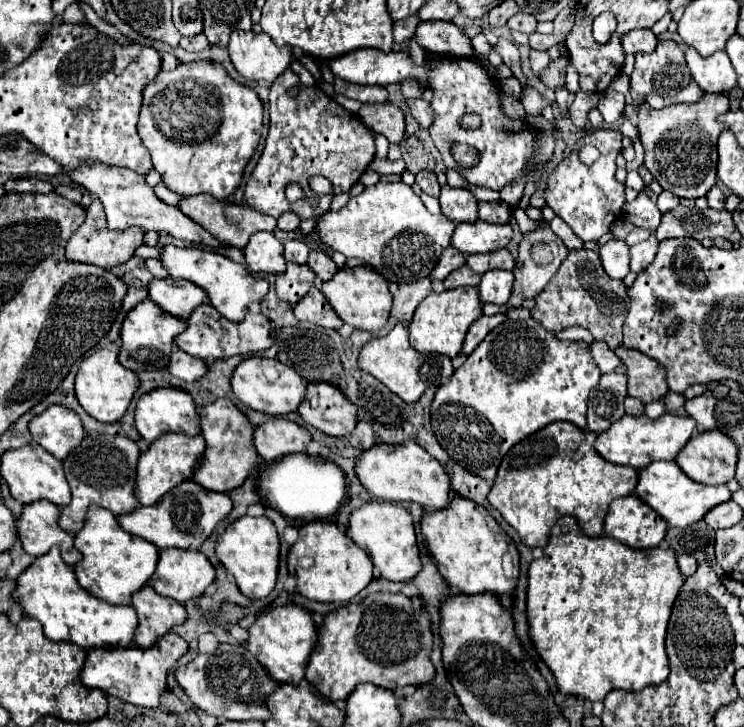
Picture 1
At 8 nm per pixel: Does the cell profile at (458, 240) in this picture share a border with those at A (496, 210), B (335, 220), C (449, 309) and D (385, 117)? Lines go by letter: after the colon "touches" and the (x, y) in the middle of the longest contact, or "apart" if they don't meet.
A: touches (491, 222)
B: touches (452, 234)
C: apart
D: apart

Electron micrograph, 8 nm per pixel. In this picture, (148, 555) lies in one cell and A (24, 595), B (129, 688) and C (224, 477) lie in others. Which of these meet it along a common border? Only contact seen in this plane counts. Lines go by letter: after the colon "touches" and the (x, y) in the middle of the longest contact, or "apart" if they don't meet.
A: touches (93, 594)
B: apart
C: apart

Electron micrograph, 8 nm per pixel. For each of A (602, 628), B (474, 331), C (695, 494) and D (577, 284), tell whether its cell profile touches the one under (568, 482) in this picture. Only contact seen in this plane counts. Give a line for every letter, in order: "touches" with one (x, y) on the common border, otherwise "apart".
A: touches (578, 524)
B: apart
C: touches (637, 481)
D: apart

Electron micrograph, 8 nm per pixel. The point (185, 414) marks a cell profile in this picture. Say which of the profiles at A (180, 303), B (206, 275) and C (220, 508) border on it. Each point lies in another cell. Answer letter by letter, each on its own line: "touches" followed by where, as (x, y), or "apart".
A: apart
B: apart
C: apart

